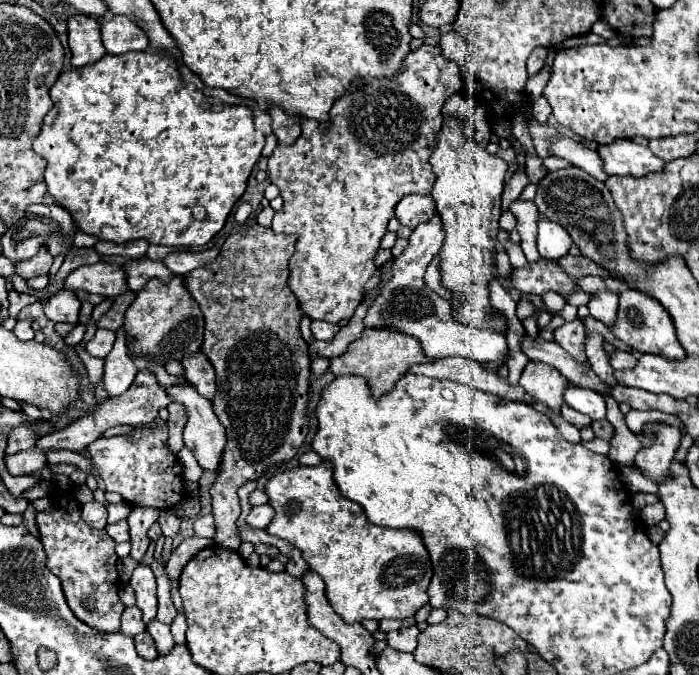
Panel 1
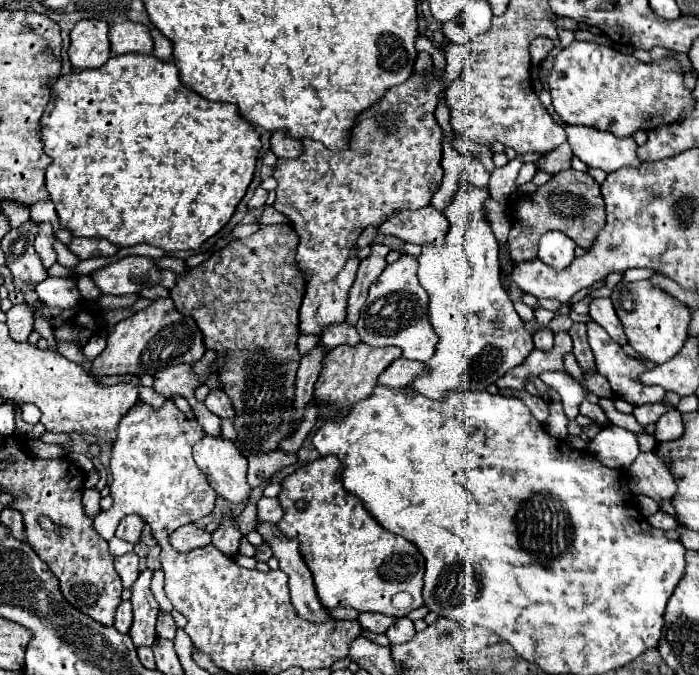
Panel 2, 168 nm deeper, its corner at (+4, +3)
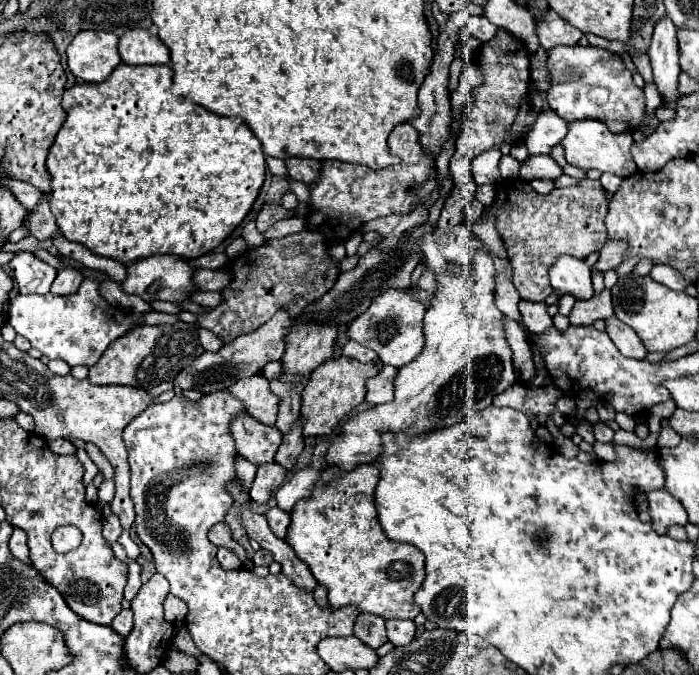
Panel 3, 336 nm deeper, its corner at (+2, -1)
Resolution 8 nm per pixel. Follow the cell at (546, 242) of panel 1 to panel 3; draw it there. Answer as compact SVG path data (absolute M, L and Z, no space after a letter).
M560 256L550 268L552 288L562 294L572 294L576 300L590 300L594 296L590 268L584 260L572 256Z

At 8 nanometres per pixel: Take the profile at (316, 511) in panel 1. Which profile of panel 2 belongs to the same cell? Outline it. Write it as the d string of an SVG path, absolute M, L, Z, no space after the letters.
M322 456L310 464L300 466L296 472L282 480L280 506L284 508L282 520L276 524L280 532L300 544L300 554L308 568L312 570L318 598L326 608L350 606L358 612L380 612L386 616L402 618L414 608L424 604L422 600L422 576L424 576L424 556L406 538L382 528L356 500L354 494L346 492L340 480L340 460L336 456Z

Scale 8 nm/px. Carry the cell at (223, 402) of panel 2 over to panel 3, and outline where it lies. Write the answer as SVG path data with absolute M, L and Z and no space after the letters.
M246 414L238 416L232 422L232 436L236 440L238 454L254 466L274 462L274 454L282 442L278 428L264 426L256 418Z

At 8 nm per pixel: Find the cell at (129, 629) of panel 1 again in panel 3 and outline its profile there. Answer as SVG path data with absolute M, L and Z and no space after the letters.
M122 610L110 624L110 628L114 632L118 632L120 636L128 636L132 630L132 610Z

